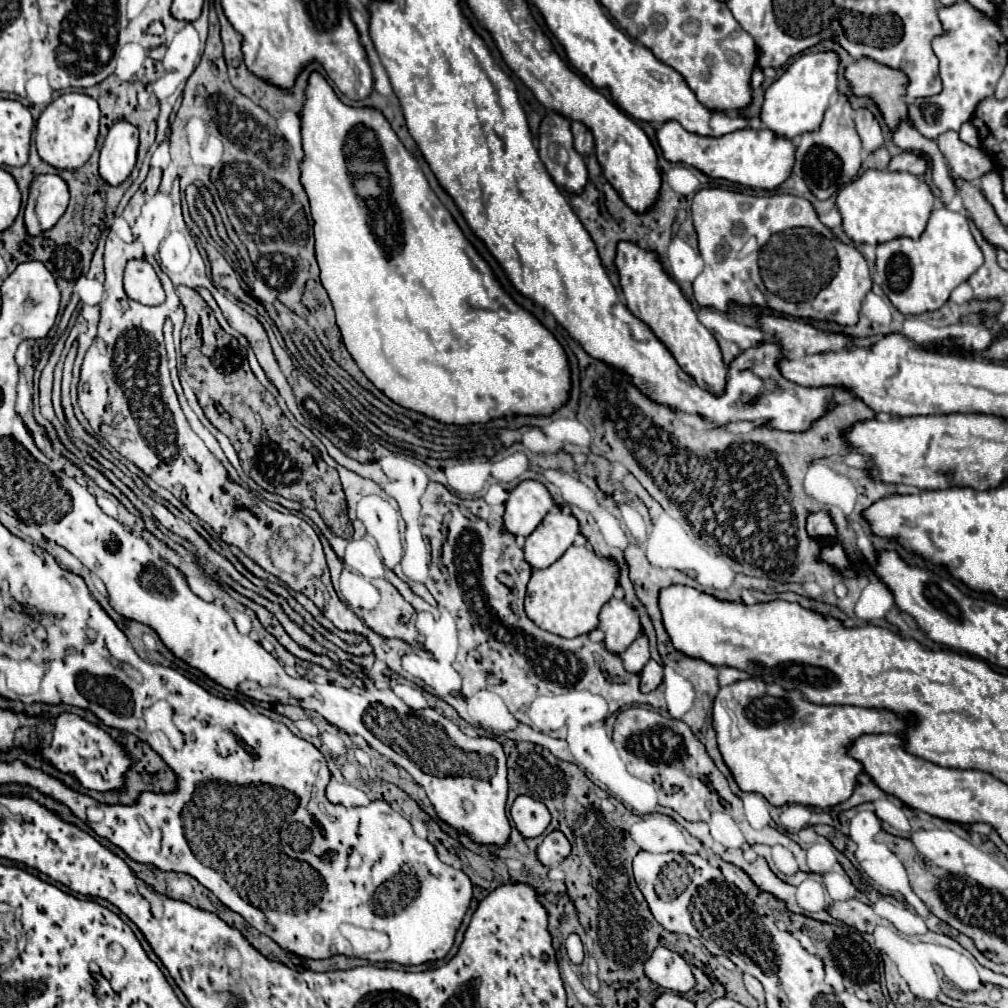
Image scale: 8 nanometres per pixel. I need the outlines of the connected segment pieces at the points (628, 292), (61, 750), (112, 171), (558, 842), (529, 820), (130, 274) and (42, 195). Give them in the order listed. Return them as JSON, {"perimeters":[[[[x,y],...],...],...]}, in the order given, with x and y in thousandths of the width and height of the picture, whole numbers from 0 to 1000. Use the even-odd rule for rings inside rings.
{"perimeters":[[[[615,240],[611,264],[623,308],[631,312],[631,315],[635,315],[651,331],[651,335],[659,339],[659,343],[663,343],[675,365],[681,371],[687,371],[694,385],[702,387],[704,391],[714,391],[714,387],[718,387],[718,379],[722,377],[722,365],[716,359],[714,343],[710,335],[692,319],[685,300],[677,292],[675,284],[659,270],[655,258],[647,250],[637,248],[627,240]]],[[[60,708],[54,714],[52,736],[48,740],[46,754],[58,760],[60,766],[75,770],[83,782],[99,786],[123,782],[123,768],[131,760],[129,750],[123,746],[119,738],[115,738],[103,724],[81,714],[75,708]]],[[[115,121],[99,149],[99,175],[109,183],[121,183],[135,163],[137,129],[127,121]]],[[[550,823],[538,833],[532,847],[540,859],[554,859],[565,847],[565,843],[567,843],[567,839],[565,839],[563,831],[560,829],[560,825]]],[[[514,790],[506,802],[506,810],[520,831],[536,829],[546,817],[544,802],[526,790]]],[[[129,258],[123,268],[123,288],[127,296],[143,302],[157,304],[163,300],[161,282],[153,270],[153,266],[143,258]]],[[[58,173],[36,175],[30,183],[28,202],[24,208],[24,224],[28,232],[50,228],[65,210],[67,185]]]]}

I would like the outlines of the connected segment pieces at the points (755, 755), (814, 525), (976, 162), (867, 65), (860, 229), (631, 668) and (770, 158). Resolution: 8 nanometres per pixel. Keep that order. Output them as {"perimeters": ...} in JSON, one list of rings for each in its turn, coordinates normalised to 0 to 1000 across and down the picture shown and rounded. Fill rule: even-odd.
{"perimeters":[[[[742,673],[712,685],[706,702],[706,720],[710,724],[716,754],[724,762],[734,784],[756,788],[766,800],[790,796],[810,802],[825,802],[845,790],[847,780],[851,778],[849,770],[855,766],[855,758],[841,750],[841,740],[855,728],[891,728],[899,722],[899,714],[881,704],[812,700],[802,696],[790,685],[780,687],[772,679],[758,679],[756,675]]],[[[810,508],[804,510],[802,514],[802,528],[808,534],[819,534],[819,532],[827,532],[827,520],[823,516],[821,508]]],[[[946,129],[933,133],[933,137],[929,137],[929,143],[937,153],[938,161],[942,163],[944,173],[950,177],[964,181],[970,179],[974,173],[986,169],[980,153],[976,153],[974,147],[966,147],[954,141]]],[[[853,58],[847,63],[839,65],[837,77],[843,85],[845,95],[861,95],[871,105],[871,109],[877,115],[879,125],[883,127],[885,133],[891,129],[895,119],[899,119],[905,125],[905,121],[901,117],[901,105],[895,99],[899,93],[899,85],[901,85],[901,75],[895,69],[889,69],[883,65],[873,65],[873,62],[865,62],[865,58]]],[[[859,169],[853,177],[845,179],[831,190],[831,208],[837,218],[837,230],[847,240],[861,240],[865,244],[901,234],[913,236],[925,210],[927,192],[923,185],[901,171],[873,171]]],[[[635,629],[621,645],[621,651],[615,649],[617,659],[623,667],[627,669],[635,669],[635,665],[639,663],[639,659],[645,655],[645,647],[643,647],[643,633],[639,629]],[[621,653],[621,657],[619,657]]],[[[663,119],[651,129],[651,139],[657,149],[657,155],[663,161],[675,161],[681,165],[688,165],[704,177],[720,177],[724,181],[732,181],[744,187],[768,188],[784,175],[786,165],[788,165],[786,141],[776,135],[770,135],[762,127],[730,129],[726,133],[706,137],[706,135],[687,133],[679,129],[673,121]]]]}

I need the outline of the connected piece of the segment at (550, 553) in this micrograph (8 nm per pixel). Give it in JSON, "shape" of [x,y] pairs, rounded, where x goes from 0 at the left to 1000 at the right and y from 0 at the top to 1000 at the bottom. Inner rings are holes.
{"shape":[[[548,504],[536,522],[522,534],[520,556],[528,565],[538,565],[550,560],[573,532],[573,518],[562,506]]]}

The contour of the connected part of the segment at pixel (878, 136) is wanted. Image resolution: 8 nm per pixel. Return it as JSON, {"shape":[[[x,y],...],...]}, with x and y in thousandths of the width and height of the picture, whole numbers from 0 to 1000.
{"shape":[[[857,107],[847,111],[847,125],[849,131],[855,139],[855,147],[857,151],[865,153],[867,149],[871,149],[875,145],[875,131],[873,131],[873,123],[871,119]]]}

